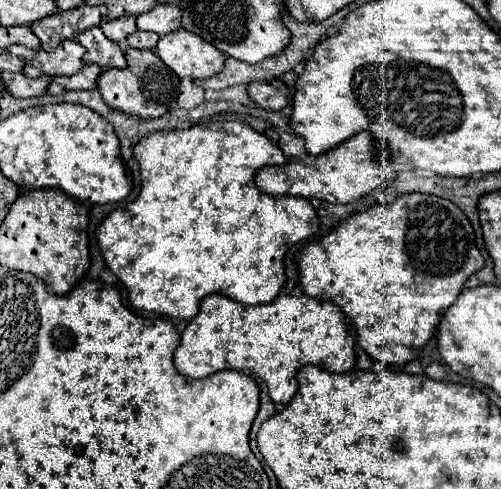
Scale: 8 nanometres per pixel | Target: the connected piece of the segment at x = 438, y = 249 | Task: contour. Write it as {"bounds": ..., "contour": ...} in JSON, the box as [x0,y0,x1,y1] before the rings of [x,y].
{"bounds":[298,192,484,364],"contour":[[[410,192],[392,204],[372,206],[342,220],[332,232],[308,244],[298,256],[298,276],[304,292],[318,300],[330,300],[342,308],[356,328],[358,346],[386,364],[416,360],[422,346],[434,336],[446,308],[454,304],[470,274],[478,272],[484,258],[474,242],[474,230],[466,214],[450,200]]]}

